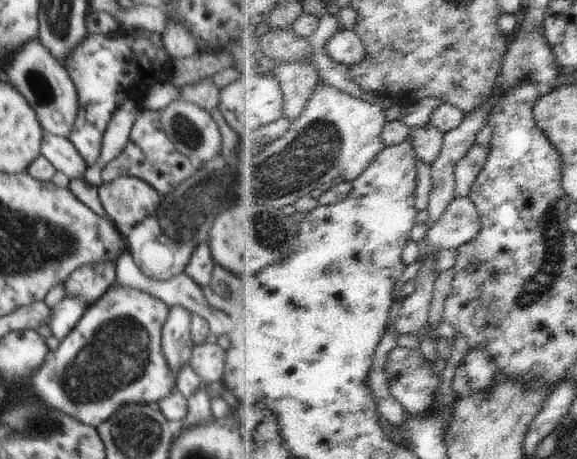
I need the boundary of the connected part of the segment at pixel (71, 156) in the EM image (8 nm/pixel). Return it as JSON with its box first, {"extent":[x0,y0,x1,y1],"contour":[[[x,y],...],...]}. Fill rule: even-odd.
{"extent":[40,132,88,179],"contour":[[[44,132],[40,154],[45,156],[57,171],[66,174],[70,179],[84,176],[88,167],[68,138],[48,132]]]}

